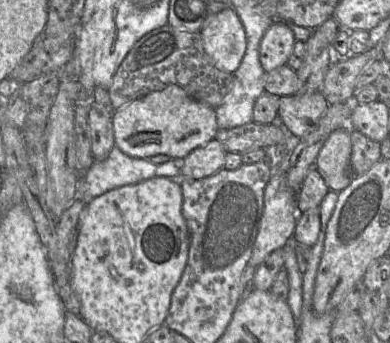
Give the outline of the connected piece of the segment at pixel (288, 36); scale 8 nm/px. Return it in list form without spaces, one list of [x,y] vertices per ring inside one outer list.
[[[275,21],[264,33],[259,44],[259,60],[266,73],[287,65],[296,38],[284,21]]]

